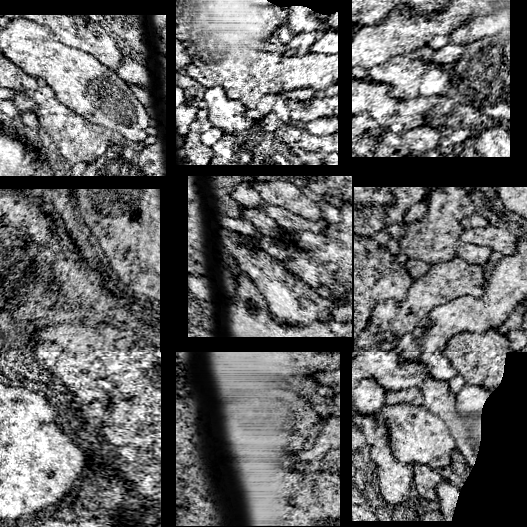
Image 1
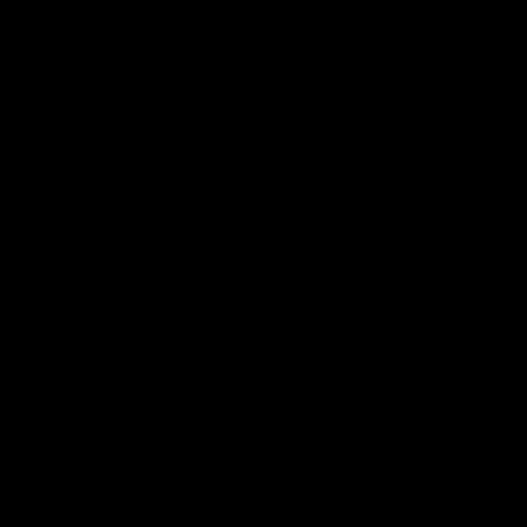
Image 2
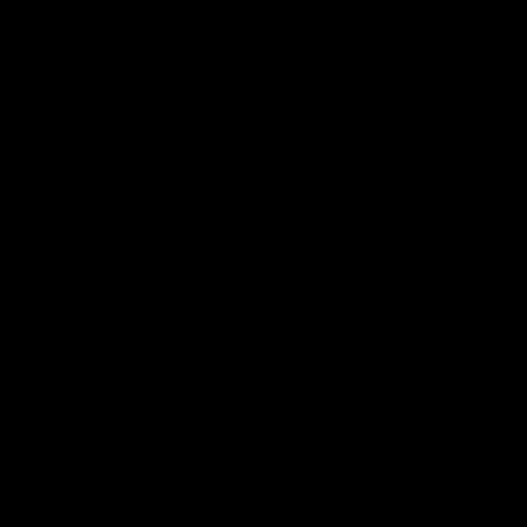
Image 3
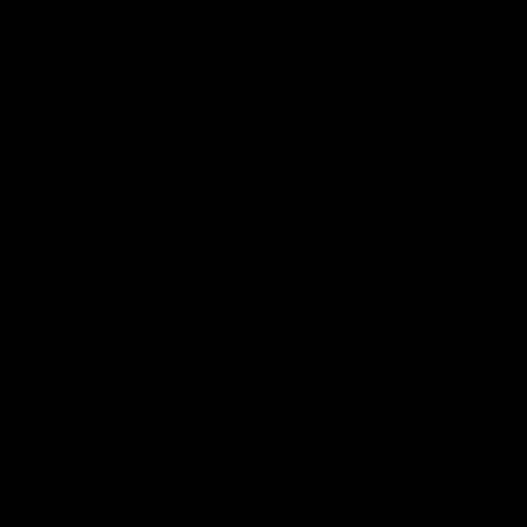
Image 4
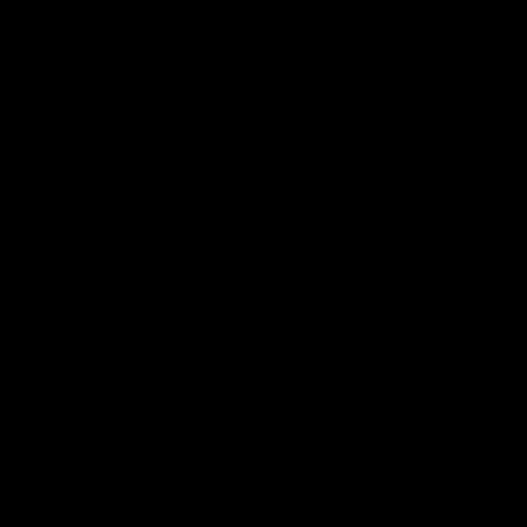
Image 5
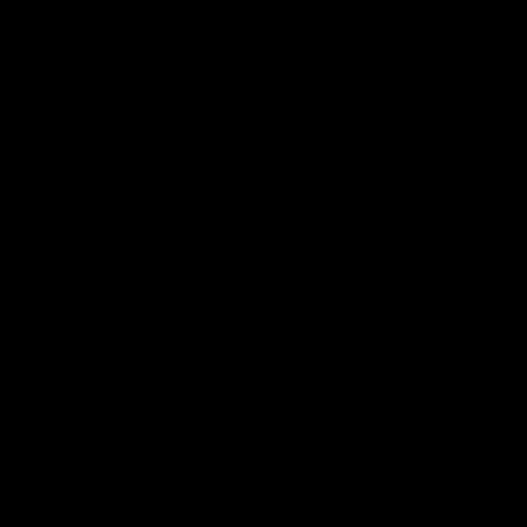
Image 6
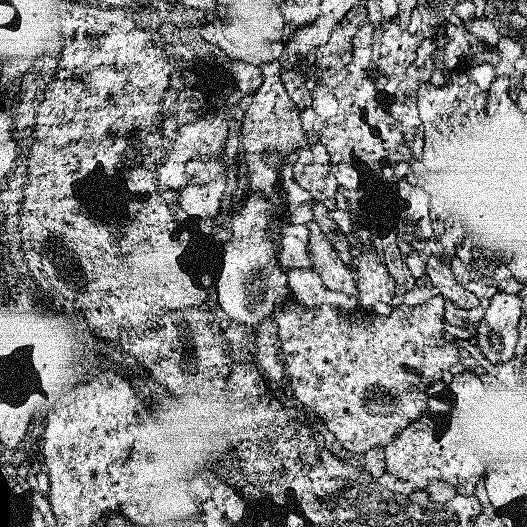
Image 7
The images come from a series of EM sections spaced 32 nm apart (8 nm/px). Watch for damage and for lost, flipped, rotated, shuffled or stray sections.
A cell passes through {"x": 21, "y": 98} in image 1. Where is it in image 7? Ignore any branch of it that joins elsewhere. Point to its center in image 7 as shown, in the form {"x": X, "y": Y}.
{"x": 440, "y": 491}

